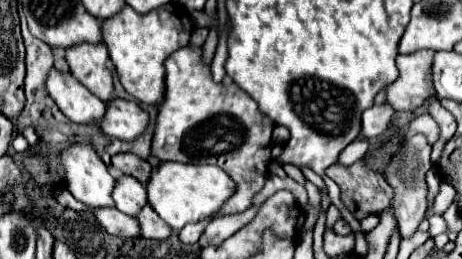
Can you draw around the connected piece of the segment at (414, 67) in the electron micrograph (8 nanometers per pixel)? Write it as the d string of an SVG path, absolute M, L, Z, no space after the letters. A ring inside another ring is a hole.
M416 51L396 57L400 77L386 87L386 101L396 111L416 111L434 95L432 59L434 51Z

